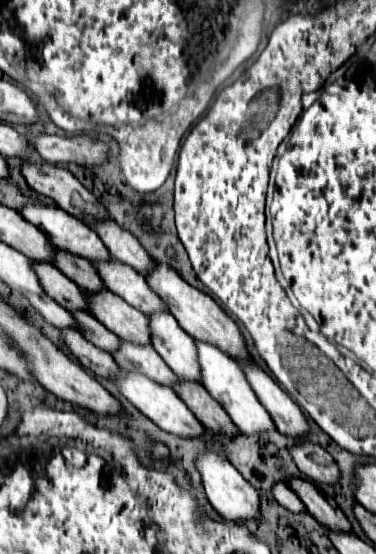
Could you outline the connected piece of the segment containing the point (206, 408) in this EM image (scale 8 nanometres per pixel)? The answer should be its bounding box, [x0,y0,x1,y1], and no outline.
[175,380,241,434]

